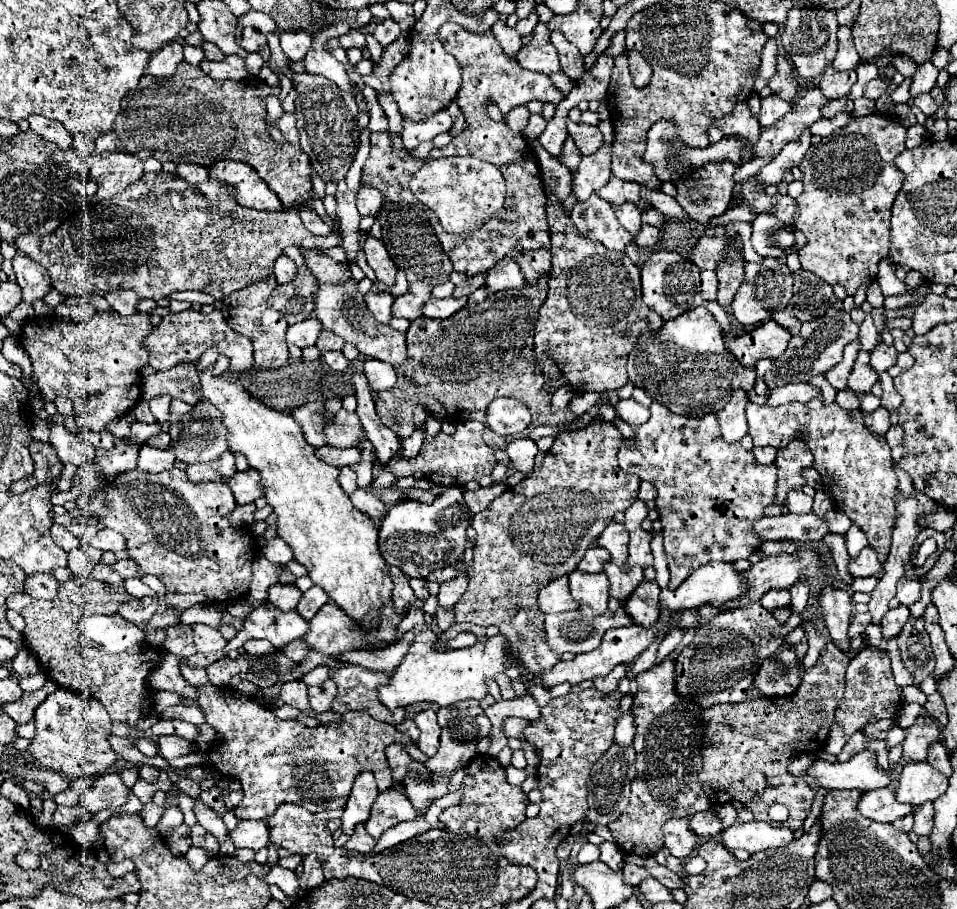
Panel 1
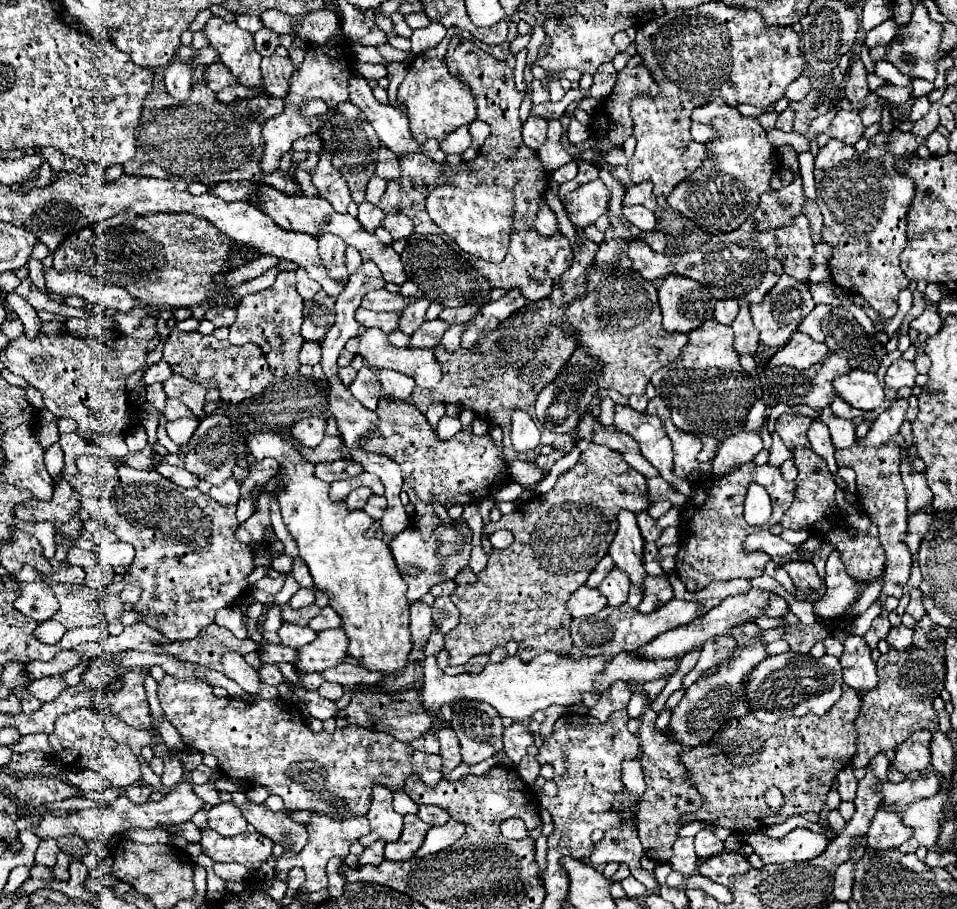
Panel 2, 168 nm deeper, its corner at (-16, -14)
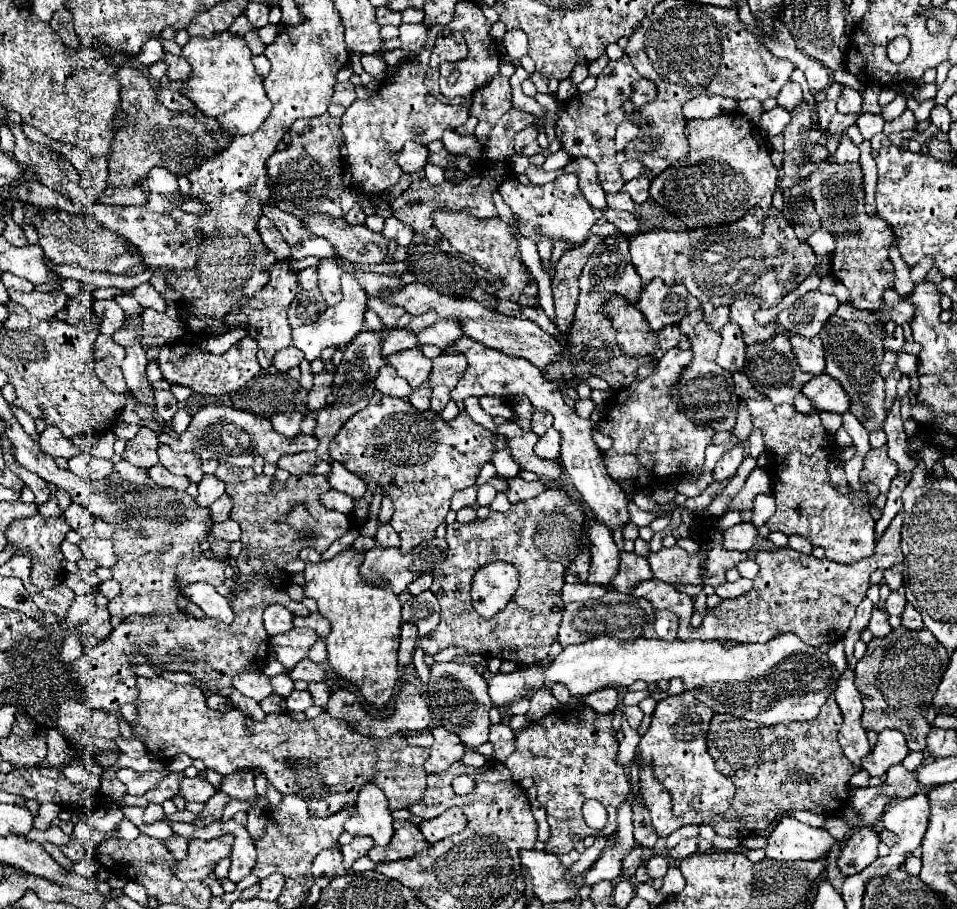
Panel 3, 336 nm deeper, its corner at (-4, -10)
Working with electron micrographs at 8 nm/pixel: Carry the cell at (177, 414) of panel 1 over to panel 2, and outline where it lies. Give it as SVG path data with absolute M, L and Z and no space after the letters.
M182 417L182 419L176 419L176 421L168 421L166 423L166 433L176 445L186 445L196 427L198 427L196 417Z

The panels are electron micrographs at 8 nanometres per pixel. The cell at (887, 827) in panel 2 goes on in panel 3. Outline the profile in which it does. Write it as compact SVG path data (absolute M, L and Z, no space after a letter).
M870 827L856 829L848 837L848 841L842 847L842 853L838 857L840 873L850 877L850 875L856 875L862 869L866 869L878 857L878 843L880 843L880 837L874 829L870 829Z

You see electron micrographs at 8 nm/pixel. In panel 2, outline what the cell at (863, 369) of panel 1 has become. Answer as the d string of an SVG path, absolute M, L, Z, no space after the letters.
M852 369L852 373L836 379L836 393L860 409L878 409L886 399L876 373L862 369Z

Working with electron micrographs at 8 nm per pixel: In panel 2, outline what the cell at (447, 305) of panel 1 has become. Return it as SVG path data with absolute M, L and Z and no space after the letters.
M434 319L434 321L426 321L420 331L416 331L410 339L410 347L418 347L418 349L432 349L436 343L440 343L442 335L446 333L450 325L446 321Z

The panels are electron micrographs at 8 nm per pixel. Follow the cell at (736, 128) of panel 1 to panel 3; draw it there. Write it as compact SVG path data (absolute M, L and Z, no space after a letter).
M716 115L712 119L692 119L686 121L690 151L684 159L672 163L666 171L656 175L650 183L650 195L658 205L676 215L688 229L696 227L716 227L742 219L752 207L768 209L772 203L772 193L776 189L778 169L770 159L770 145L742 115Z

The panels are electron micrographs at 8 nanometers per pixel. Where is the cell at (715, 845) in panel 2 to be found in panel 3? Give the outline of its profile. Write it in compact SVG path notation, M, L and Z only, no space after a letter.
M684 839L676 847L666 851L666 855L674 857L674 859L686 859L686 857L690 857L694 853L696 853L696 839Z

